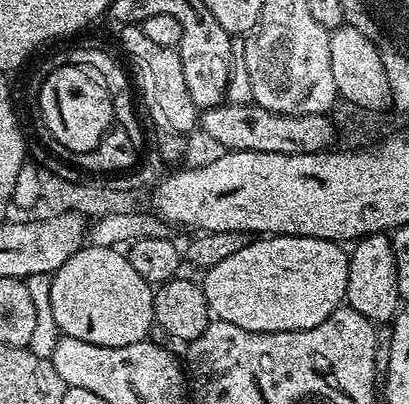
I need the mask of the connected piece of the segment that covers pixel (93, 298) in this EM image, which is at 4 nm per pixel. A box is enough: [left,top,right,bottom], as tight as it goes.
[51,246,154,347]

